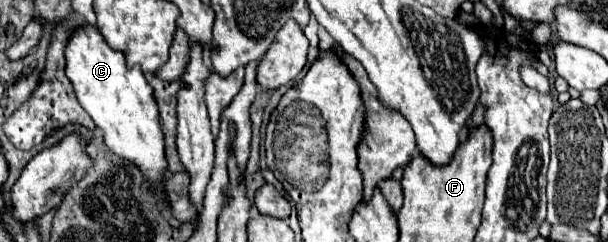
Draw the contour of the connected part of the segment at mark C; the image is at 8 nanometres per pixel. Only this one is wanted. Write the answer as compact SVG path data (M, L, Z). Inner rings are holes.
M87 25L81 27L73 33L73 37L69 39L69 45L65 49L65 57L67 57L67 77L75 87L75 95L81 103L81 107L91 115L91 119L95 121L95 125L103 131L103 139L105 145L119 157L123 157L125 161L131 161L145 177L145 183L159 207L161 213L171 211L171 205L167 203L167 191L163 187L163 183L167 181L167 157L165 157L165 135L161 129L161 121L159 121L159 107L157 101L153 97L153 89L151 85L145 81L143 71L139 67L129 69L125 63L125 55L119 51L113 51L103 35L97 31L95 25Z

